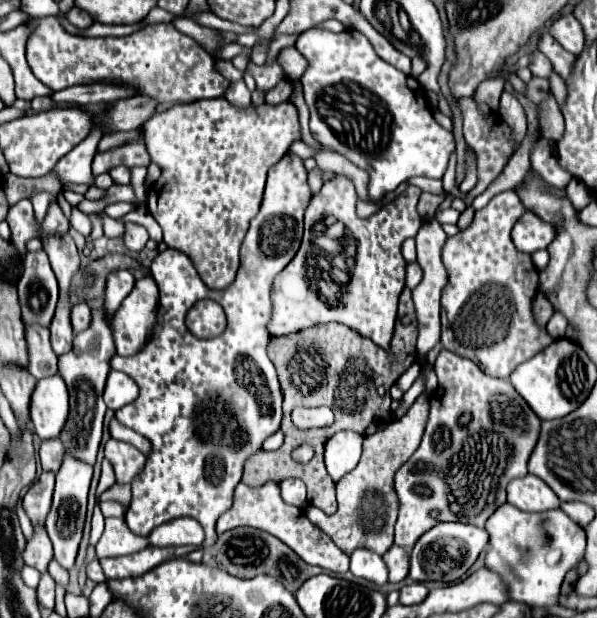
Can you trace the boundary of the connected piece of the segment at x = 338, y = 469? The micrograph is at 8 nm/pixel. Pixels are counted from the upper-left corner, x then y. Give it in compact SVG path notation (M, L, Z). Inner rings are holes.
M338 431L326 443L326 469L334 481L352 471L362 455L362 435L354 431Z

